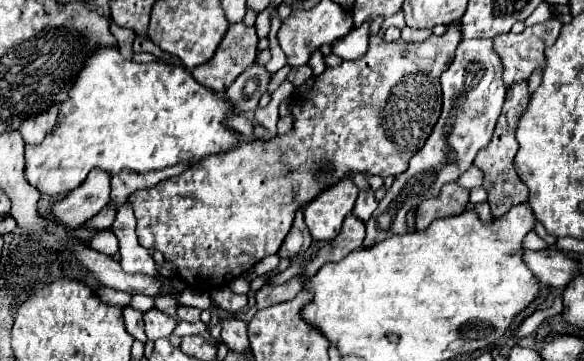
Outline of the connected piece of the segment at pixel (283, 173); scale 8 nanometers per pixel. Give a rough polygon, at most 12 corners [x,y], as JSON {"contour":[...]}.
{"contour":[[459,21],[295,97],[289,133],[133,193],[139,245],[209,291],[439,119]]}

